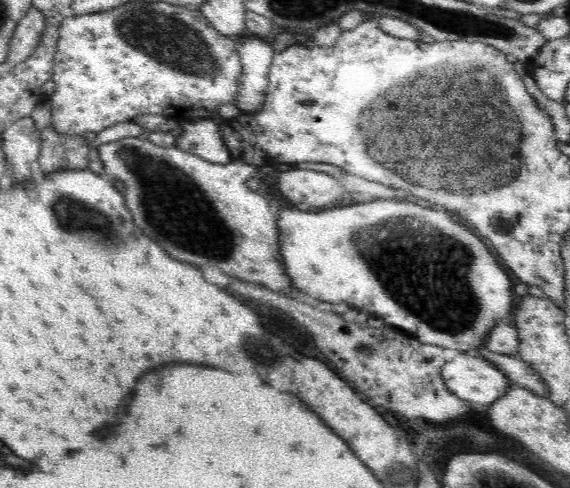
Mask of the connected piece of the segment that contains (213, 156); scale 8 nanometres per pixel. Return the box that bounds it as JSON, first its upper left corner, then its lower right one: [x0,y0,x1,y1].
[175,117,230,164]

